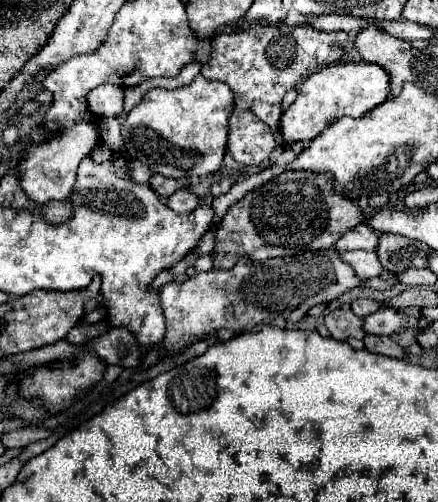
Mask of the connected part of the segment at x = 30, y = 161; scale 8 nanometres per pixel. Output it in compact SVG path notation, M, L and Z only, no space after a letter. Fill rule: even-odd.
M80 122L74 128L70 128L68 132L54 134L48 142L42 142L42 144L30 148L26 158L22 158L18 162L20 176L22 176L20 178L22 190L26 192L26 196L30 200L34 200L40 206L48 204L50 200L66 200L74 190L78 164L100 144L102 144L102 136L100 136L98 124L94 126L88 122ZM94 128L96 128L96 136L94 136Z

